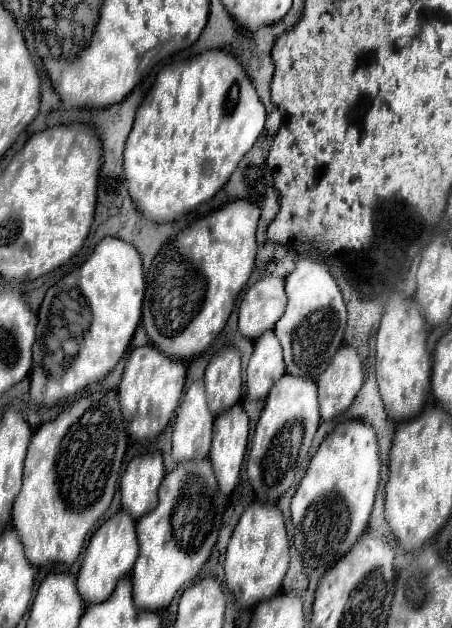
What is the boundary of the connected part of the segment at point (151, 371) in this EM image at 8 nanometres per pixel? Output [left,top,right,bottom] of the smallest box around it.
[118,346,186,442]

